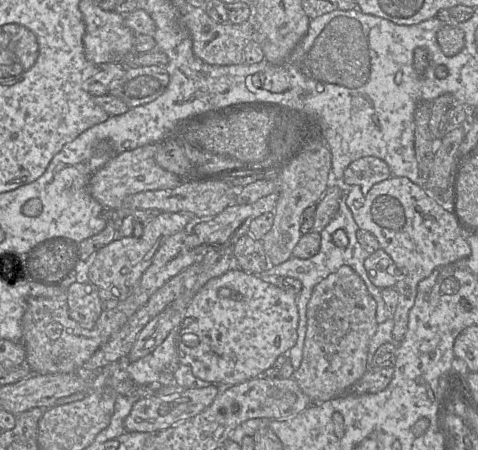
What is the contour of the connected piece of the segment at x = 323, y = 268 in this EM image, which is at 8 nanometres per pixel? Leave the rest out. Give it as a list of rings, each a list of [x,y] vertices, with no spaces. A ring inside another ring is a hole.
[[[344,199],[340,201],[339,209],[335,217],[329,222],[329,224],[322,230],[321,244],[319,252],[309,259],[300,259],[291,256],[287,261],[282,264],[269,267],[266,271],[268,275],[286,276],[298,279],[301,282],[302,289],[300,295],[296,299],[299,323],[297,328],[297,341],[296,344],[288,351],[288,358],[291,361],[291,365],[295,370],[300,367],[303,358],[303,347],[306,337],[307,329],[307,305],[310,300],[314,287],[330,274],[338,271],[342,266],[349,266],[352,268],[359,277],[363,280],[370,295],[376,302],[376,320],[377,324],[383,323],[388,319],[386,306],[382,298],[382,291],[374,286],[368,278],[367,272],[364,267],[364,261],[368,257],[367,251],[361,246],[357,239],[358,226],[352,216],[351,211],[346,205]]]

